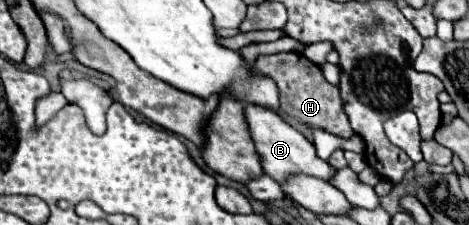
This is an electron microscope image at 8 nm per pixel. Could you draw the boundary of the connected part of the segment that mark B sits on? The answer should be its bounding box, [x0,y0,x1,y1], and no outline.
[244,104,334,182]

